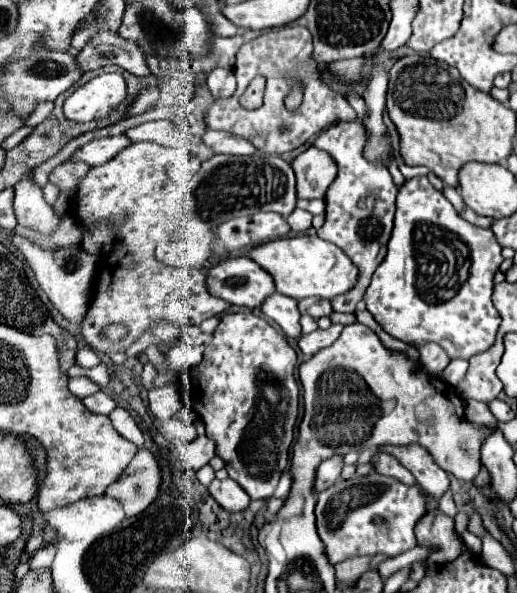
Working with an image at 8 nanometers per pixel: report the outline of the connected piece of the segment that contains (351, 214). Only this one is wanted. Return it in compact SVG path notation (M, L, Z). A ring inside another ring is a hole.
M357 120L329 126L317 136L313 146L325 150L339 166L337 178L329 186L329 208L325 210L325 224L317 230L317 236L339 246L359 268L357 286L353 286L349 294L341 294L341 298L333 298L331 306L335 312L355 313L355 306L363 298L363 292L367 290L375 268L387 254L387 242L393 228L395 198L399 188L393 184L391 174L385 166L369 164L363 158L361 152L365 146L365 134Z

